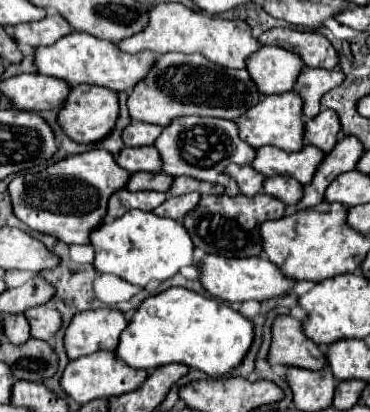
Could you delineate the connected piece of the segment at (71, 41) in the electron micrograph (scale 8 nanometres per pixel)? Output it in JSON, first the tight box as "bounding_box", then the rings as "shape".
{"bounding_box":[36,32,158,92],"shape":[[[72,32],[70,36],[58,40],[58,44],[36,48],[36,66],[40,74],[62,78],[70,86],[96,84],[116,92],[126,92],[128,88],[134,88],[134,84],[146,78],[146,72],[152,70],[156,60],[158,60],[156,52],[144,50],[140,54],[126,54],[118,48],[118,44],[108,40],[98,40],[96,36],[90,36],[86,32]]]}

